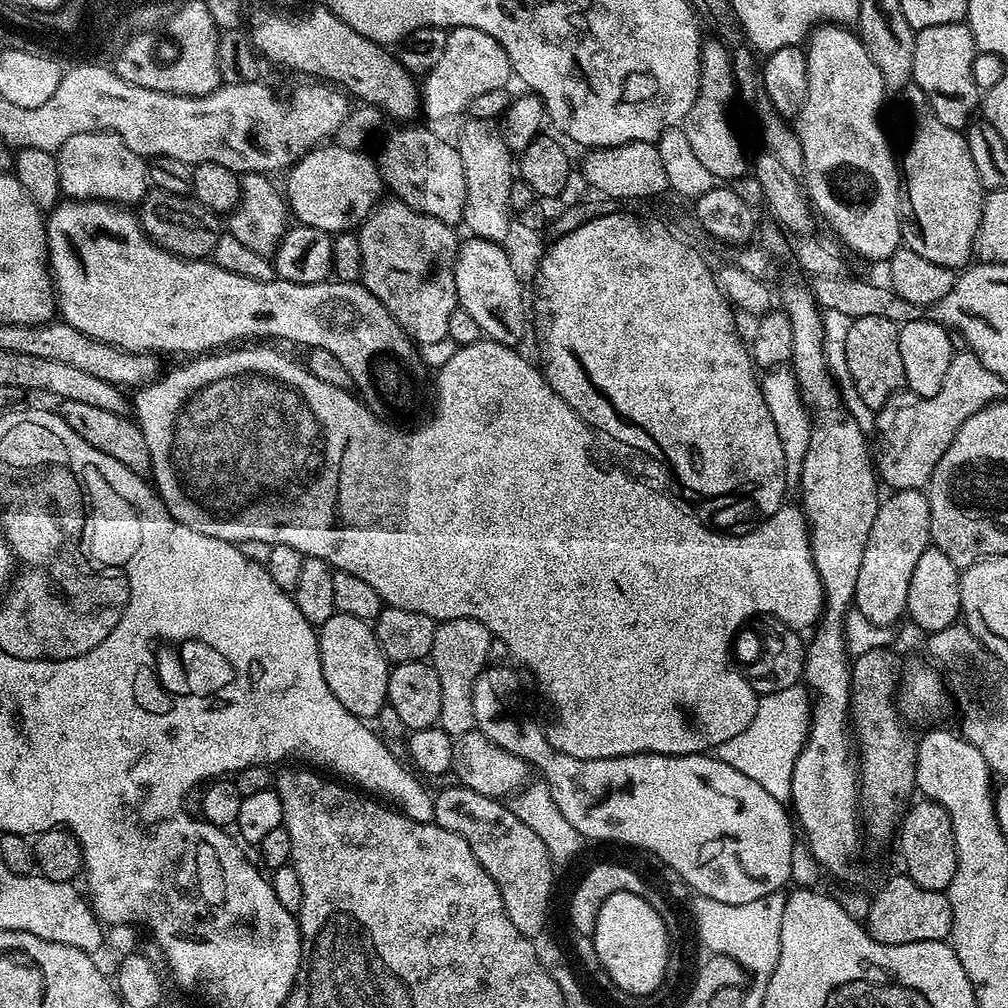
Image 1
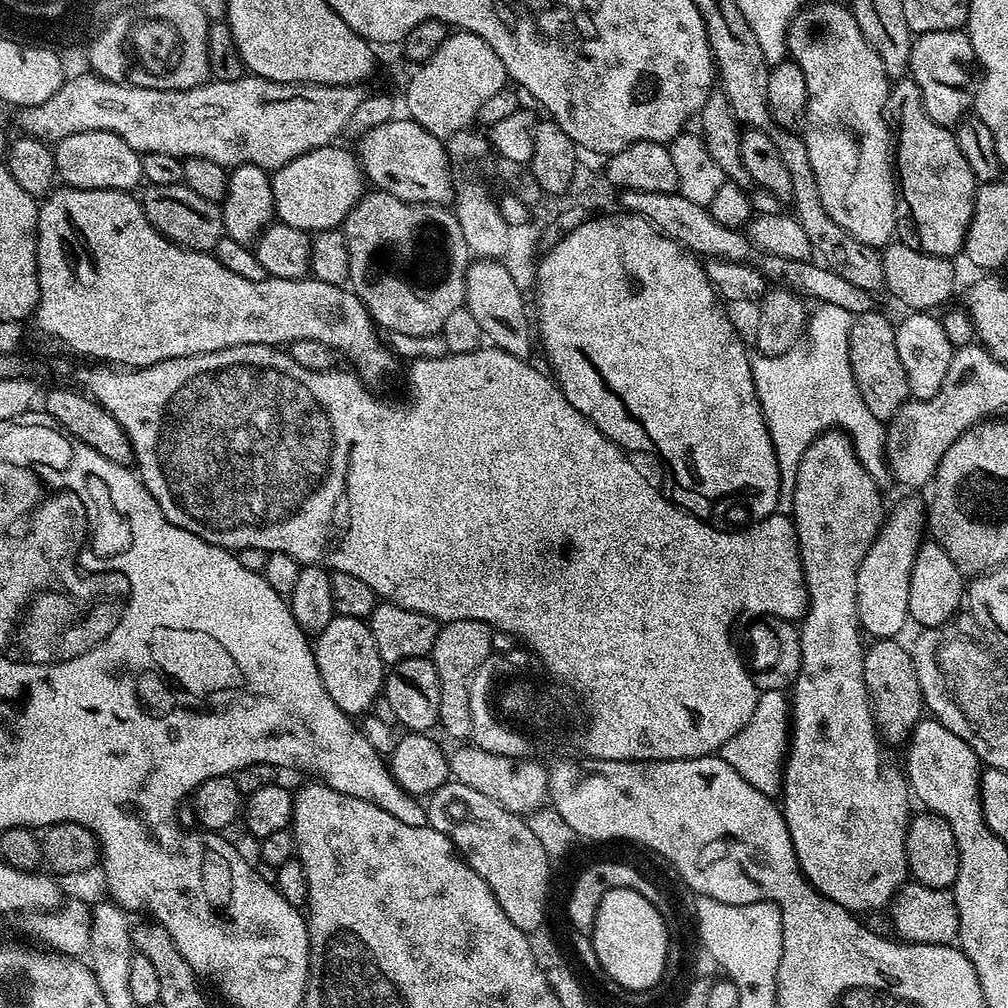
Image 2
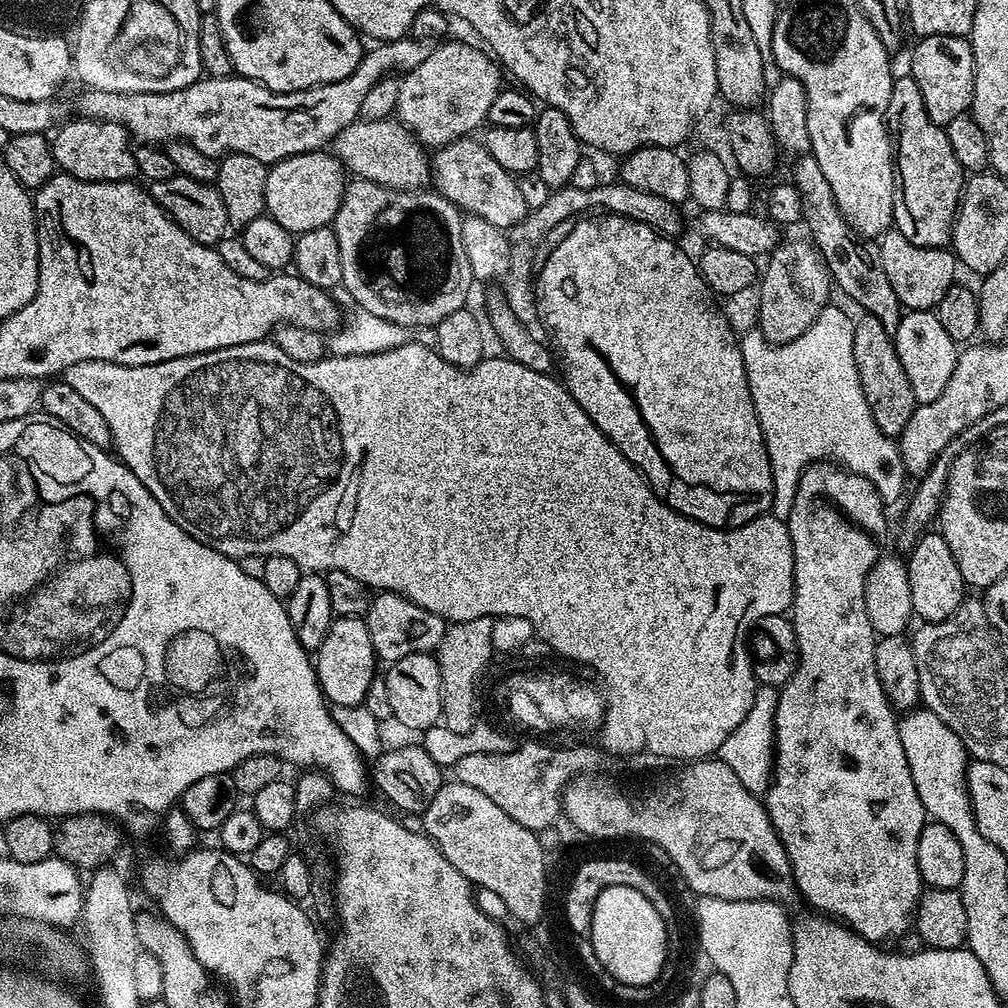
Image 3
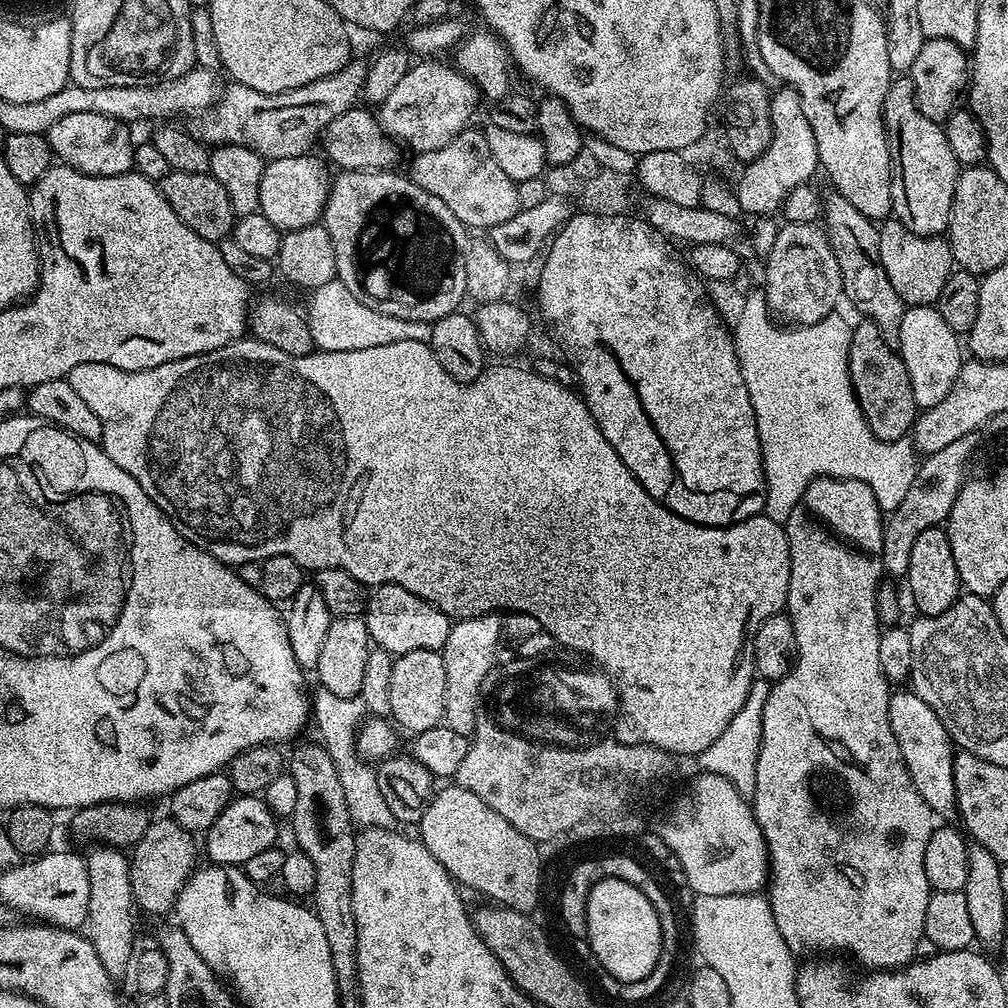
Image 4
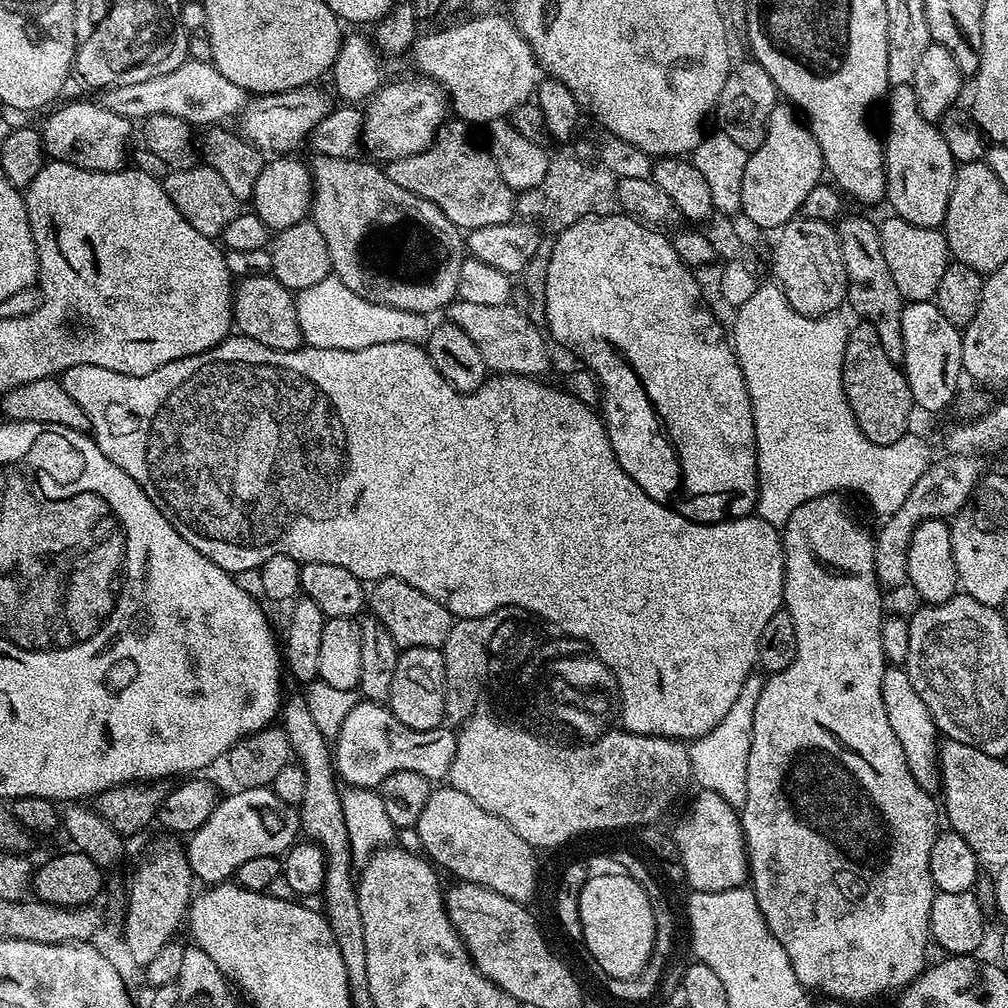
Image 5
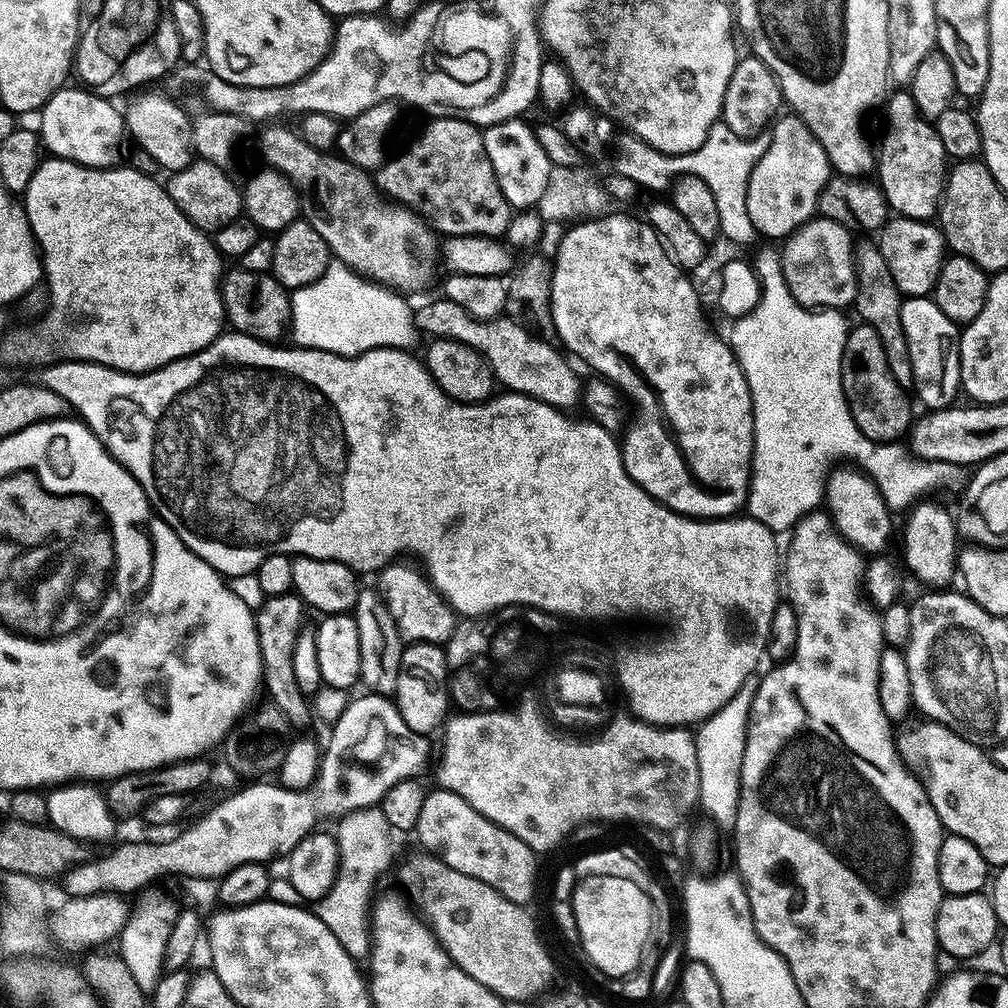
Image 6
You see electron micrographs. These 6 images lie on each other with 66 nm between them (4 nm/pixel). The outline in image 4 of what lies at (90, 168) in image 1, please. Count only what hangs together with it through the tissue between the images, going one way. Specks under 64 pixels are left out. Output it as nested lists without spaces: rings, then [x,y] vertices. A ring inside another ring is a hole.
[[[66,114],[66,118],[61,118],[59,122],[54,122],[50,130],[46,133],[48,145],[52,147],[53,157],[59,163],[78,170],[87,176],[117,176],[133,171],[132,150],[134,139],[132,140],[133,129],[122,120],[115,120],[106,114]]]

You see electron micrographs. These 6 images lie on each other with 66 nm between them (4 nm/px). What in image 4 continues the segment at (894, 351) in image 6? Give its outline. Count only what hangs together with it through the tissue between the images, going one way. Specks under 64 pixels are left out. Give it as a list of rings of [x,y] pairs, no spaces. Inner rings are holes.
[[[828,186],[823,189],[822,227],[828,236],[830,250],[834,250],[834,258],[838,258],[838,266],[842,270],[844,283],[843,295],[861,313],[878,326],[882,338],[891,348],[899,349],[902,334],[902,318],[905,304],[894,286],[890,286],[890,278],[886,278],[886,270],[882,270],[882,258],[878,254],[879,227],[862,210],[857,210],[851,202],[846,202],[837,188]]]

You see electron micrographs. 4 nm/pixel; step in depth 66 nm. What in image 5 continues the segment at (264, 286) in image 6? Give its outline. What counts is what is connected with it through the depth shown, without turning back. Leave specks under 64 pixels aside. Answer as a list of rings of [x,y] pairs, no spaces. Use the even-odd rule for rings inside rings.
[[[255,275],[237,281],[233,289],[232,314],[237,331],[240,330],[245,339],[279,352],[296,352],[303,347],[295,295],[273,276]]]

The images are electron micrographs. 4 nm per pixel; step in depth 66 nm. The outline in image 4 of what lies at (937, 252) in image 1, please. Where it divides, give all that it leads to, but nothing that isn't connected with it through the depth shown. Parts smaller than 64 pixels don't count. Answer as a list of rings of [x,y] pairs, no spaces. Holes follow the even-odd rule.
[[[900,74],[888,87],[884,99],[884,131],[888,133],[888,149],[892,155],[892,210],[895,219],[914,230],[914,234],[939,236],[947,233],[950,222],[950,206],[954,202],[954,186],[960,177],[961,164],[950,151],[950,142],[946,142],[943,127],[937,121],[926,118],[916,104],[916,91],[911,75]]]

